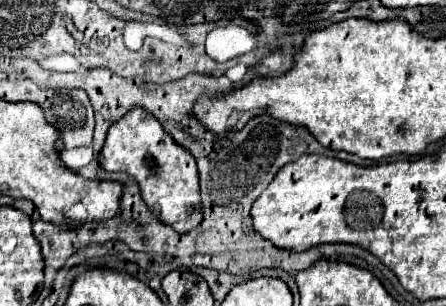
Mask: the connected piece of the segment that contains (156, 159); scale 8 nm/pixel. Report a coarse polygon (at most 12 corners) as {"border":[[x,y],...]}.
{"border":[[143,106],[111,124],[99,164],[131,174],[177,232],[201,222],[197,164]]}

